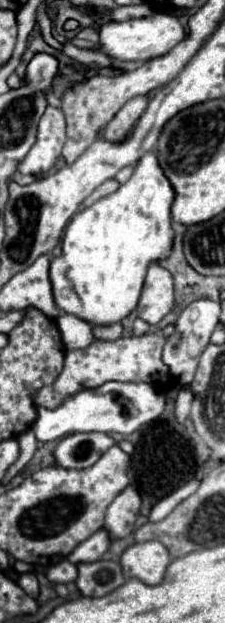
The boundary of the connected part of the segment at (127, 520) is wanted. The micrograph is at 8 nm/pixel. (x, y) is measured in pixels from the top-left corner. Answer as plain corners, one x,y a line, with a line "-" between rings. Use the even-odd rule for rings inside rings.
130,484
108,506
106,524
104,526
106,526
106,530
110,532
110,536
114,540
116,538
124,538
124,536
128,536
134,530
134,524
136,524
141,504
139,491

